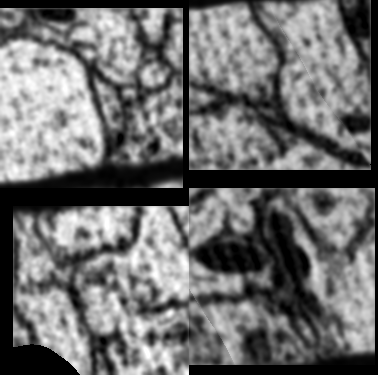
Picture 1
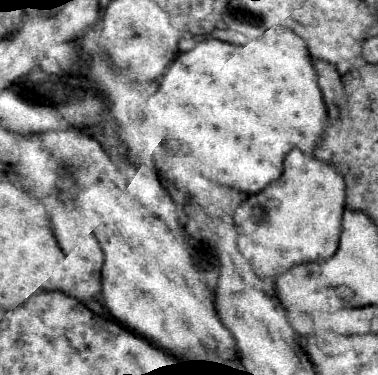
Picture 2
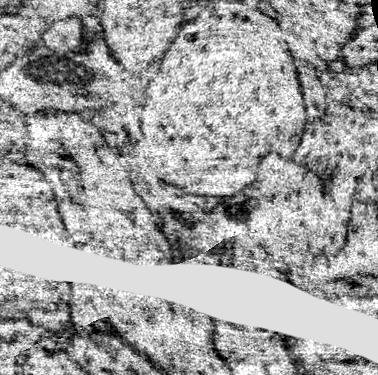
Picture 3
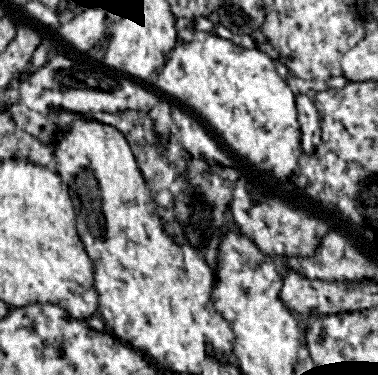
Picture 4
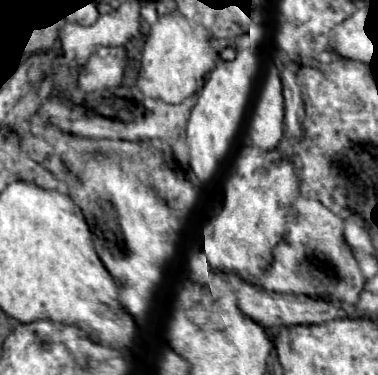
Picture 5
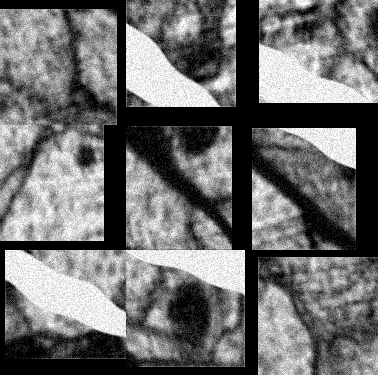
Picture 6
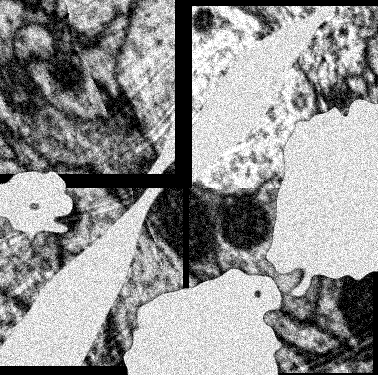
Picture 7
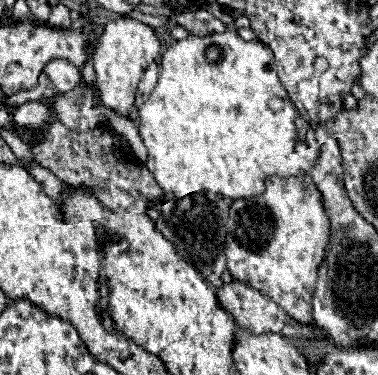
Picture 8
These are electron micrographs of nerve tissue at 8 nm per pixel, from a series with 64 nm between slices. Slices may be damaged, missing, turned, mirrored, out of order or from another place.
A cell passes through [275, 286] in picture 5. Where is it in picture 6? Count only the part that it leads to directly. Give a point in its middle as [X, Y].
[185, 309]

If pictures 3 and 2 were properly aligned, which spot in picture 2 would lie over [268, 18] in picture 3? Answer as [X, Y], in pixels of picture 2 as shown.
[288, 29]

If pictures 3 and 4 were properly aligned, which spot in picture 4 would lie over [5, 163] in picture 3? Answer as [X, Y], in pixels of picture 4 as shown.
[29, 168]

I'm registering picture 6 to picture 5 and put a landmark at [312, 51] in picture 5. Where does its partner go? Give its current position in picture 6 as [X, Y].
[347, 320]

